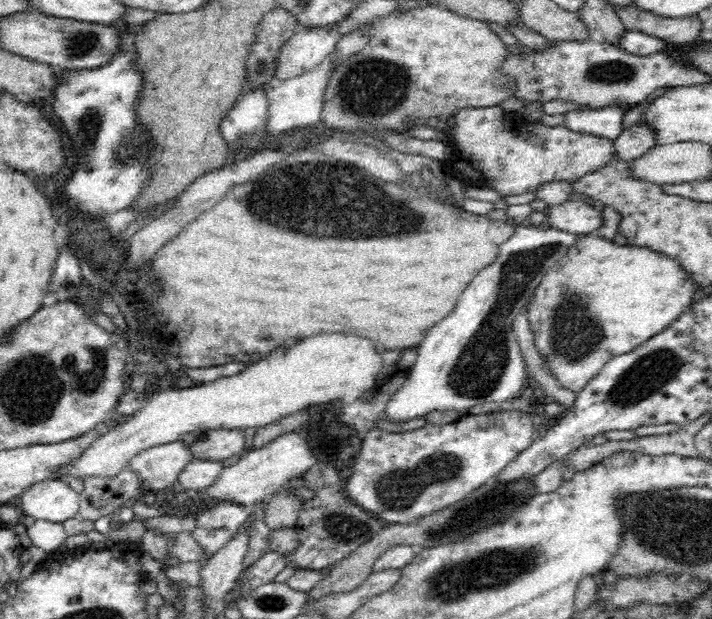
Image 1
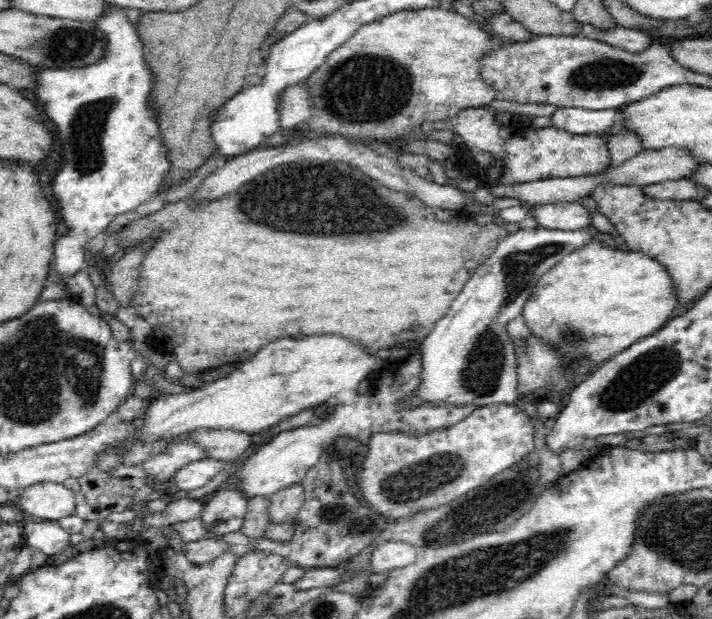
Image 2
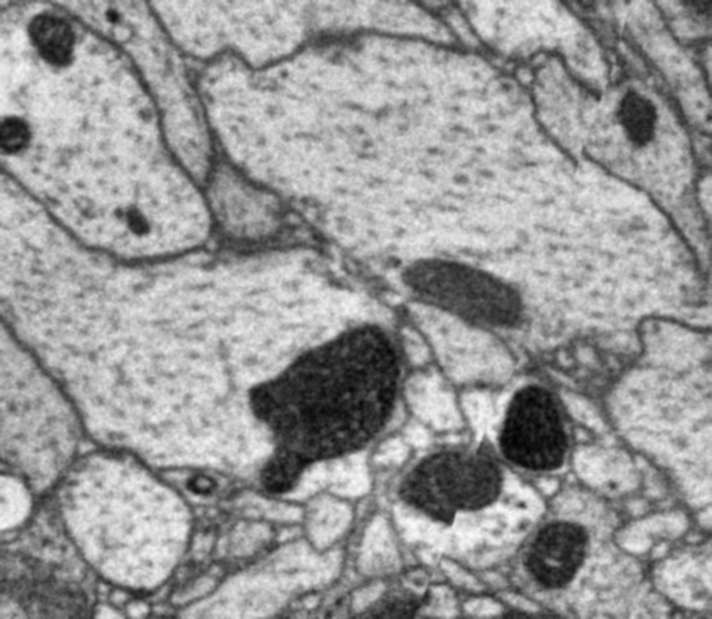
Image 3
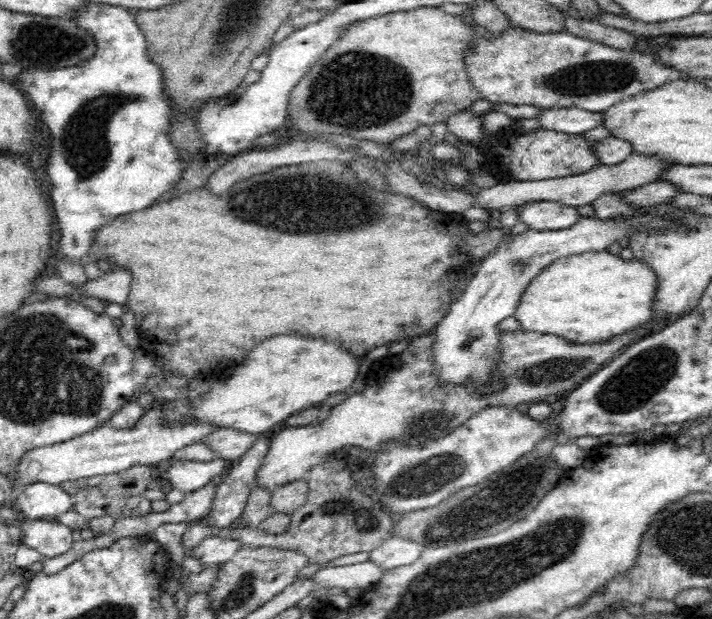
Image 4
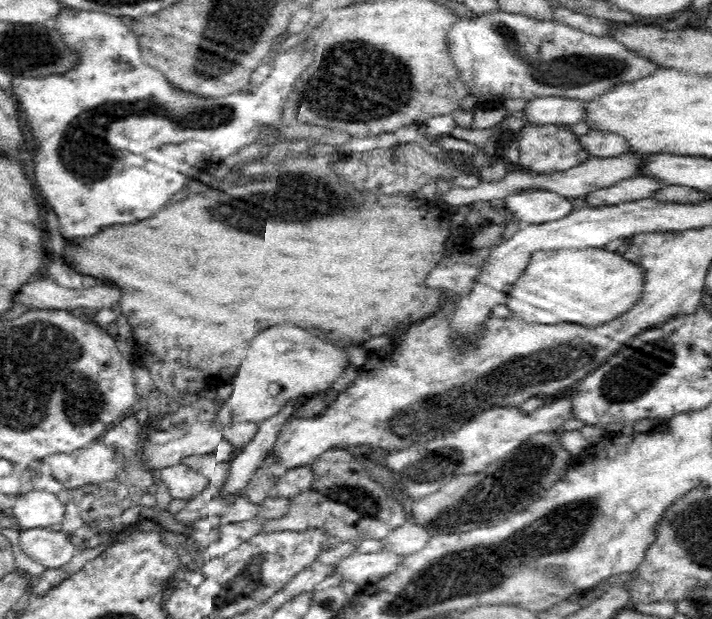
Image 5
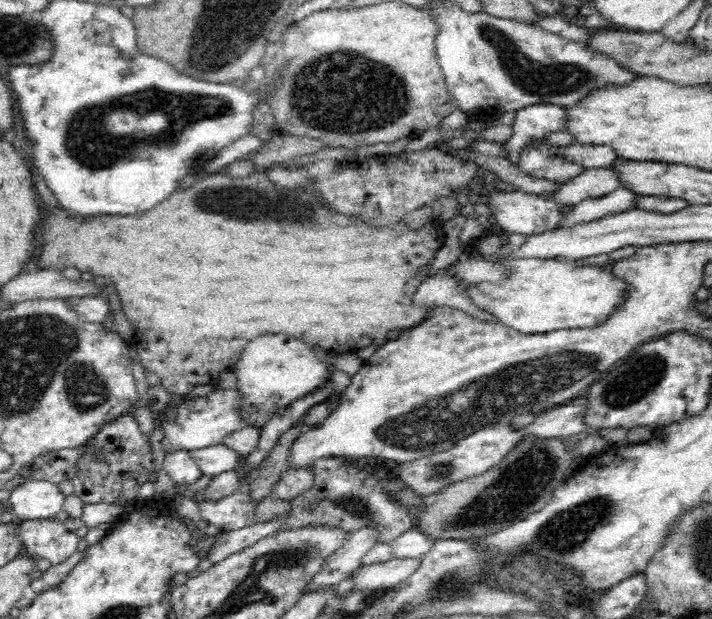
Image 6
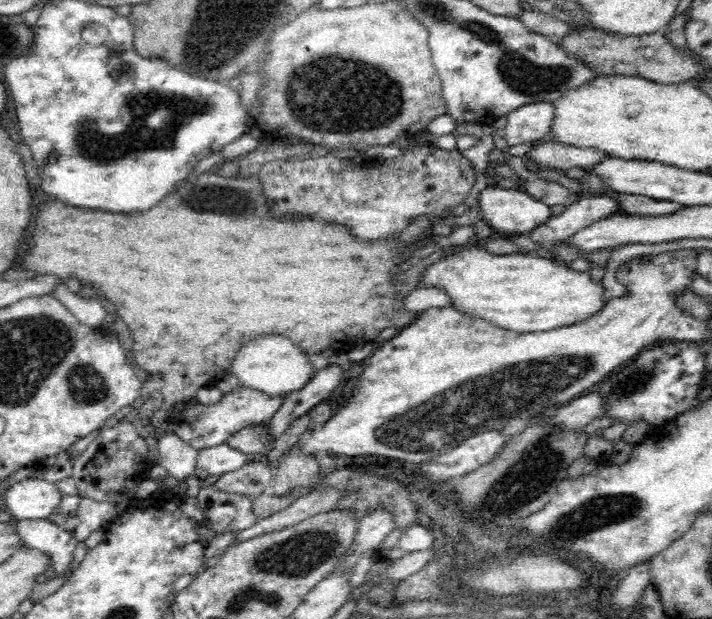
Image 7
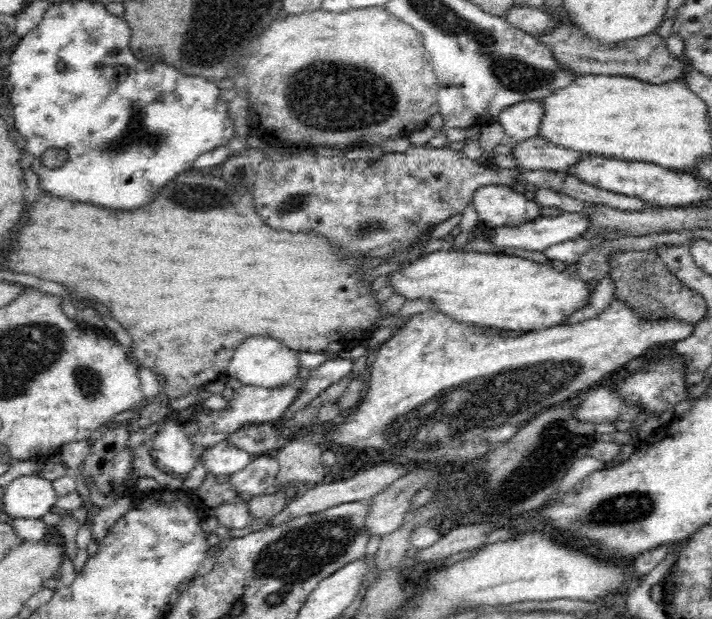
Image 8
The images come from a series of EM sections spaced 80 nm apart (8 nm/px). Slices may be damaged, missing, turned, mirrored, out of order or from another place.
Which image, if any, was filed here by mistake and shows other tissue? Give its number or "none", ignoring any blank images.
3

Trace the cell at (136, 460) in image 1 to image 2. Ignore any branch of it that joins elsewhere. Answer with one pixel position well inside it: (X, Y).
(177, 456)

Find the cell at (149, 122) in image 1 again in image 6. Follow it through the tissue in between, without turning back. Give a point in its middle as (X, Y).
(215, 29)

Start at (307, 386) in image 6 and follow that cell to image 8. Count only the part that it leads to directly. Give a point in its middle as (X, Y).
(260, 362)

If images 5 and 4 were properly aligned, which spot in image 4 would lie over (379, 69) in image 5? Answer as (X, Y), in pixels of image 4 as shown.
(377, 78)

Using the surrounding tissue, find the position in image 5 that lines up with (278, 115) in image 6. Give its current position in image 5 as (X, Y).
(276, 124)

